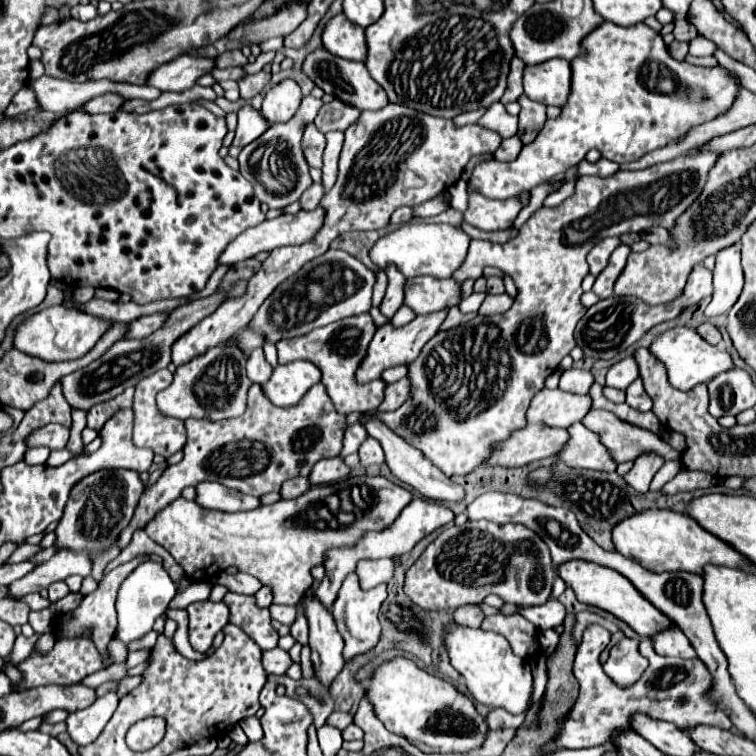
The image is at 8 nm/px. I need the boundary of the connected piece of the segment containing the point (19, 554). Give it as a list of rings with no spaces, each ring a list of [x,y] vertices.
[[[24,543],[17,547],[5,564],[27,560],[41,550],[39,545]]]

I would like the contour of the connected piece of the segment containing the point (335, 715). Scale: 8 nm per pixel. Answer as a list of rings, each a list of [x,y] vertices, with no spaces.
[[[333,711],[333,713],[329,715],[329,719],[327,719],[327,725],[337,727],[337,729],[343,731],[347,725],[351,725],[351,721],[353,721],[353,715],[349,715],[349,713],[341,713],[341,711]]]

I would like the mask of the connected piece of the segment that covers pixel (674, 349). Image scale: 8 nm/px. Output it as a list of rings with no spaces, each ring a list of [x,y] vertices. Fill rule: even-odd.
[[[675,327],[665,331],[651,343],[649,349],[655,353],[655,357],[659,357],[659,361],[665,363],[669,383],[679,391],[691,391],[695,385],[709,383],[713,377],[735,369],[733,357],[725,349],[707,343],[695,329],[687,329],[687,327]]]

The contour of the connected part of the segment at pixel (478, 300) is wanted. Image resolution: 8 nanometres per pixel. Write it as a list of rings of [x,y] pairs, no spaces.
[[[471,293],[467,299],[463,299],[459,303],[459,309],[463,309],[463,313],[477,313],[481,303],[483,303],[483,299],[485,299],[485,295],[487,293]]]

